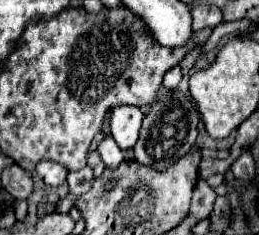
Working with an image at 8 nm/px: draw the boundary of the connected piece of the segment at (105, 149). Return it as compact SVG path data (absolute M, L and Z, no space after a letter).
M105 137L105 141L97 147L97 151L101 153L105 167L109 167L109 169L117 169L123 161L123 151L117 147L117 143L111 137Z

